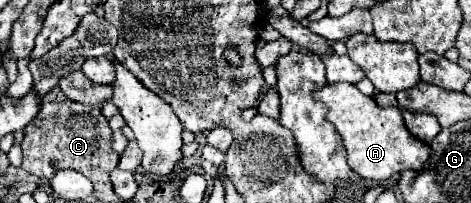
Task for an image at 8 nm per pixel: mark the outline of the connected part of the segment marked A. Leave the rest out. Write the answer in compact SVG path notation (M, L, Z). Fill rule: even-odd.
M328 84L316 92L316 100L328 106L326 120L336 126L348 150L348 166L362 178L386 182L404 170L420 170L430 156L430 144L414 138L402 122L398 108L382 108L372 96L364 96L354 84Z

